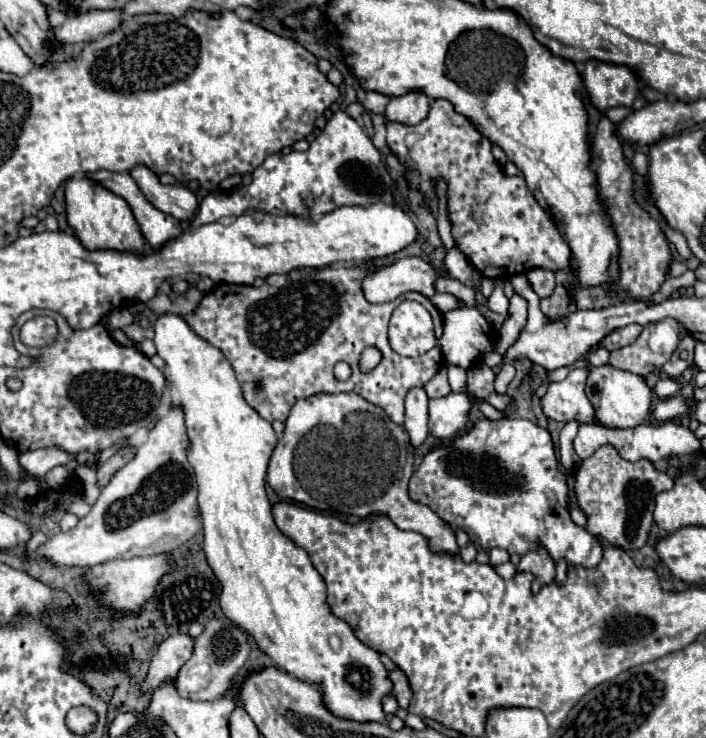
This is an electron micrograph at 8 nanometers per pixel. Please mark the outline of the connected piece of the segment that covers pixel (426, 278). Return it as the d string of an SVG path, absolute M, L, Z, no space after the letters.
M403 258L391 266L381 268L379 272L367 276L363 280L363 292L369 302L391 302L405 292L421 292L431 298L437 294L435 280L441 272L437 272L423 258Z

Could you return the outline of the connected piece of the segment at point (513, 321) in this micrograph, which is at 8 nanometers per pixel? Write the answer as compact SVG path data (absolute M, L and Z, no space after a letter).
M515 294L511 298L511 304L509 304L507 320L503 322L503 326L495 338L495 352L497 354L505 356L505 352L517 342L525 322L527 322L527 300L521 298L519 294Z

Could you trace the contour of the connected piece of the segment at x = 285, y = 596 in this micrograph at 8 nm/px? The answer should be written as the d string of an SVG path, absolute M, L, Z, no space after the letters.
M173 312L161 314L153 324L153 332L157 354L165 360L163 374L167 380L169 402L171 406L181 408L185 416L189 438L187 460L199 486L197 504L205 530L203 550L211 570L223 586L221 610L231 622L247 630L279 668L299 680L319 686L323 700L333 714L339 714L341 718L355 718L357 722L385 722L381 698L391 692L391 682L379 660L379 652L363 646L363 642L351 634L351 628L327 610L327 602L323 598L323 578L319 578L319 572L311 566L307 552L299 550L285 534L281 534L273 520L271 502L265 492L267 464L277 444L271 424L259 418L259 414L245 402L233 366L223 352L199 338L181 316Z

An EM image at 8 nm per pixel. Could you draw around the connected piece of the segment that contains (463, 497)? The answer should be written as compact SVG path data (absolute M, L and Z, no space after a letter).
M477 420L475 426L467 432L455 436L453 442L431 450L417 472L409 482L409 494L417 502L431 506L445 522L451 524L453 530L463 528L473 544L483 546L483 550L503 548L509 554L525 554L535 546L535 542L543 542L553 560L565 558L567 562L581 566L597 566L603 556L601 542L589 534L585 528L577 526L569 512L569 486L567 474L563 474L557 466L555 450L551 436L545 428L529 422L529 420Z

